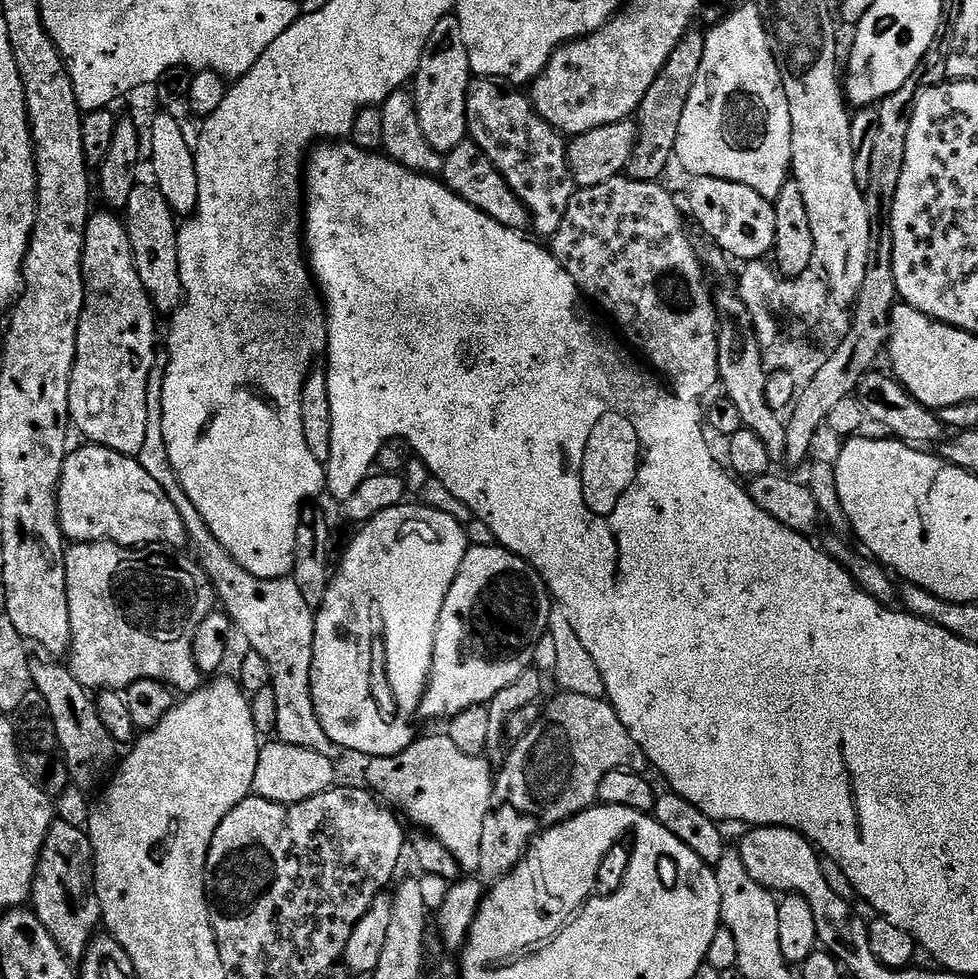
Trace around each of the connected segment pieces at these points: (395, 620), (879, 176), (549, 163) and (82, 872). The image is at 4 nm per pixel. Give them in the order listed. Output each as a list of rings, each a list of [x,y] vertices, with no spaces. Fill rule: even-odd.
[[[405,502],[390,510],[382,510],[382,514],[361,528],[364,529],[345,550],[344,561],[337,572],[335,569],[316,612],[312,697],[318,718],[337,749],[349,748],[363,758],[393,756],[411,746],[414,733],[404,720],[387,720],[372,693],[372,643],[376,640],[372,600],[376,600],[380,620],[384,623],[384,652],[388,655],[388,680],[392,683],[392,692],[402,711],[415,713],[428,688],[428,677],[432,675],[436,623],[440,621],[446,594],[462,566],[462,558],[468,552],[470,539],[464,533],[467,532],[465,525],[458,523],[453,516],[420,502]]]
[[[941,35],[935,45],[928,49],[923,65],[916,68],[914,74],[910,74],[910,78],[897,92],[881,100],[878,105],[880,114],[878,142],[874,146],[874,158],[871,159],[870,164],[870,182],[864,194],[864,200],[868,204],[868,213],[874,222],[889,219],[894,194],[898,194],[898,178],[902,178],[902,166],[906,162],[906,134],[910,134],[912,107],[916,104],[916,97],[924,89],[933,88],[935,84],[945,79],[948,70],[948,50],[951,47],[951,35]]]
[[[492,78],[473,79],[468,88],[466,110],[468,111],[468,134],[472,143],[481,148],[484,154],[491,158],[492,164],[508,179],[508,185],[520,195],[521,200],[528,205],[534,217],[535,235],[555,237],[557,230],[566,218],[566,210],[570,206],[570,198],[578,191],[576,179],[568,165],[569,141],[556,128],[551,128],[536,112],[536,108],[523,91],[503,92],[501,85]]]
[[[53,819],[40,851],[36,877],[32,883],[30,907],[54,934],[54,942],[73,962],[83,960],[102,924],[100,899],[96,896],[96,869],[92,863],[92,843],[85,829]]]

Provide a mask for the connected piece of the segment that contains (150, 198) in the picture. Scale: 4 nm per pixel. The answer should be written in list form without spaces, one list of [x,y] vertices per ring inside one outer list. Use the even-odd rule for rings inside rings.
[[[137,183],[130,194],[130,202],[126,209],[126,223],[132,249],[136,255],[136,264],[142,270],[152,306],[157,313],[171,314],[184,303],[185,294],[178,262],[178,217],[166,202],[166,198],[162,198],[160,189],[151,183],[148,184]]]

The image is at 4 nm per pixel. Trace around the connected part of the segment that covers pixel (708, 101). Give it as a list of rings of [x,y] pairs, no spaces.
[[[748,2],[741,3],[739,8],[725,15],[728,17],[721,24],[707,29],[702,66],[698,66],[698,78],[694,82],[694,90],[690,90],[686,110],[682,110],[682,122],[678,126],[675,159],[678,164],[680,160],[689,177],[709,176],[738,182],[742,186],[750,186],[750,190],[758,190],[758,194],[767,200],[775,201],[784,184],[790,180],[792,122],[782,68],[765,17],[757,8]]]

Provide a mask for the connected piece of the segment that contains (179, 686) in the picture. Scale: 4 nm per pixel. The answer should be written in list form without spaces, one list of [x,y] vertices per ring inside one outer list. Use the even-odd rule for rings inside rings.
[[[95,540],[92,544],[73,543],[67,549],[64,565],[72,631],[70,667],[74,678],[78,678],[78,682],[82,682],[84,688],[127,690],[131,684],[139,680],[161,680],[180,694],[194,692],[201,687],[202,673],[194,660],[192,643],[198,626],[202,626],[204,619],[214,611],[218,597],[216,589],[212,587],[212,580],[203,567],[180,552],[183,551],[137,547],[134,552],[136,565],[131,572],[124,565],[125,553],[111,542]],[[131,576],[136,583],[132,588],[136,596],[112,596],[112,580],[120,584]]]

